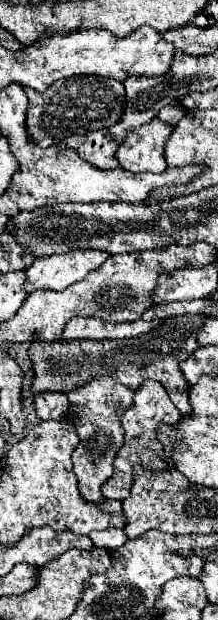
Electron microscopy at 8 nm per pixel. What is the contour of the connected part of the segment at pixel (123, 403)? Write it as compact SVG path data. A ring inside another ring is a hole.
M106 375L102 379L92 379L84 387L76 387L74 391L68 393L68 413L66 417L76 423L80 445L72 453L72 463L74 463L74 473L78 477L78 489L80 495L90 501L90 503L104 503L102 495L102 485L112 477L112 463L118 453L118 449L124 443L124 431L120 417L126 409L134 405L134 391L130 387L122 387L118 379Z

